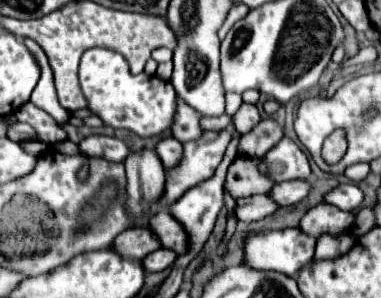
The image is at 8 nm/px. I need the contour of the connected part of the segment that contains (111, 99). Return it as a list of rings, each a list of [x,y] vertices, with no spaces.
[[[94,47],[82,55],[80,85],[90,111],[114,129],[128,129],[138,137],[154,137],[172,129],[178,109],[174,87],[156,75],[132,75],[126,59],[112,49]]]

